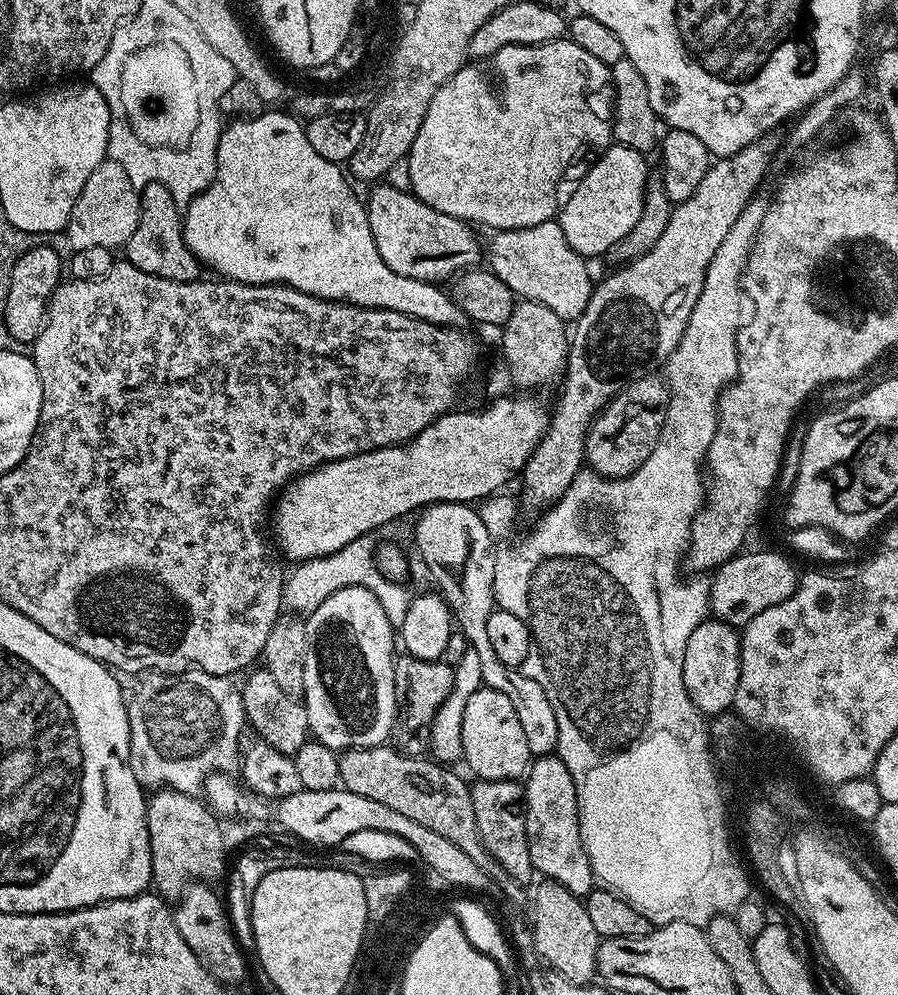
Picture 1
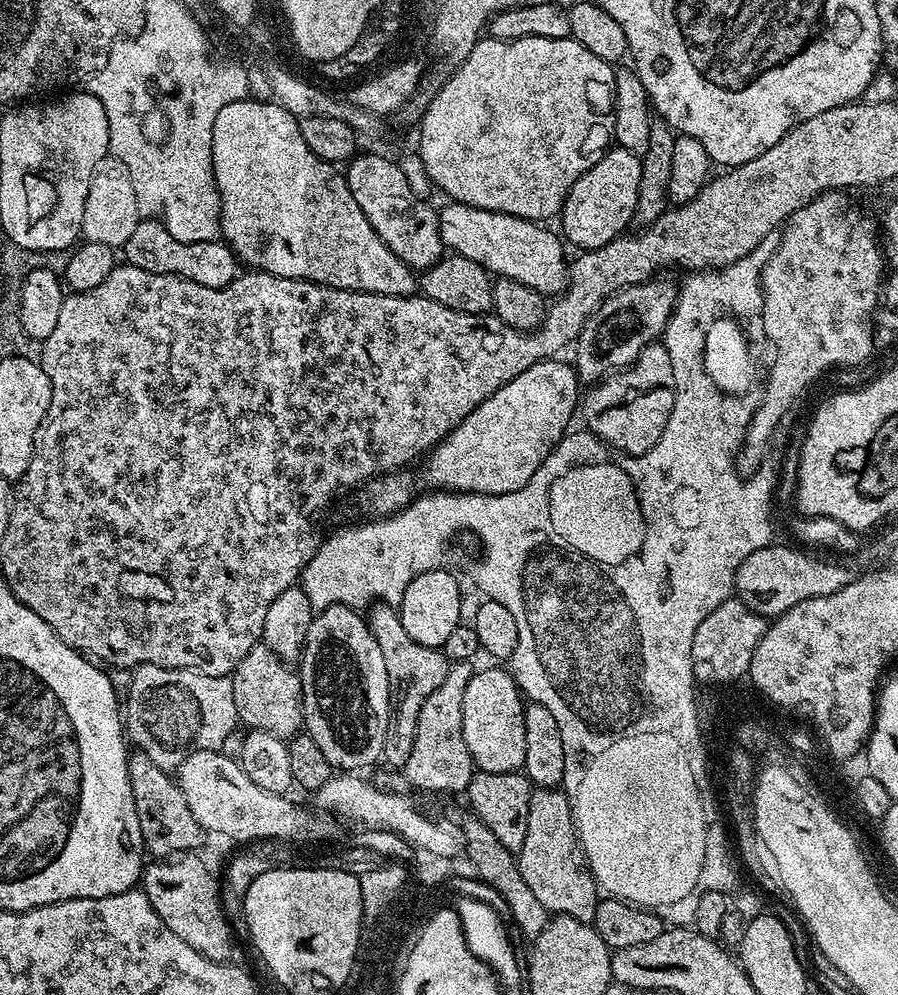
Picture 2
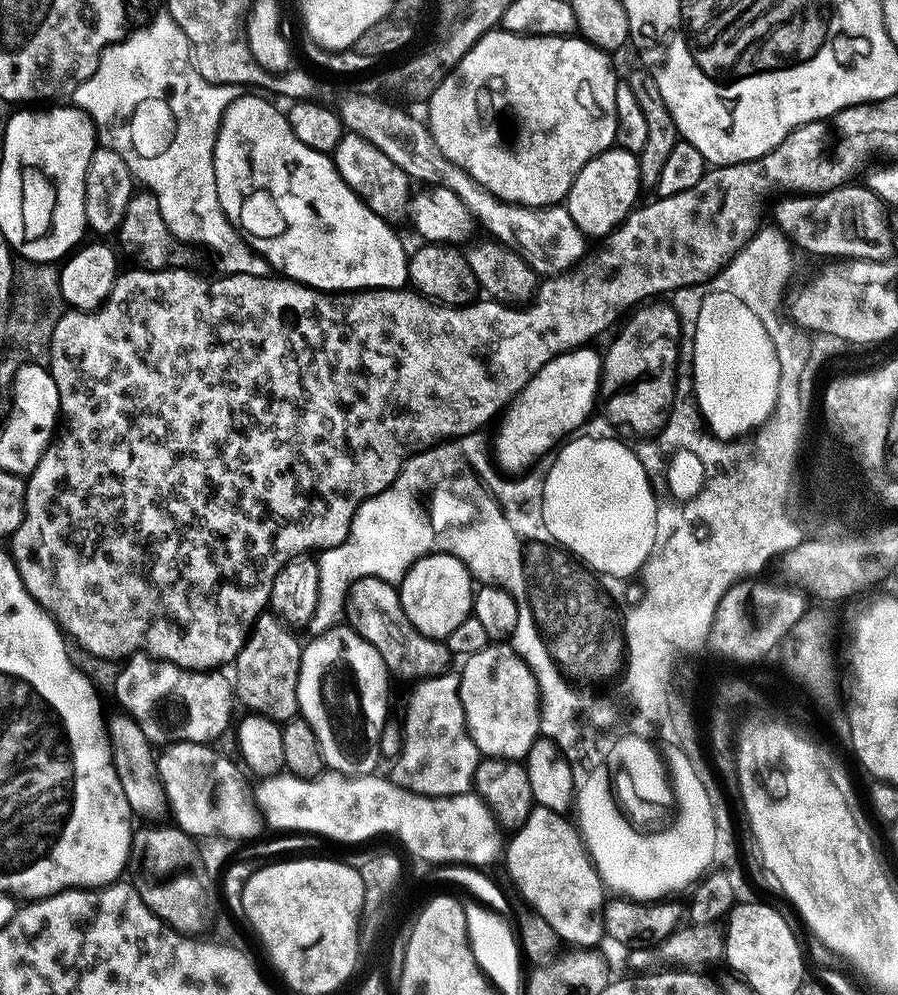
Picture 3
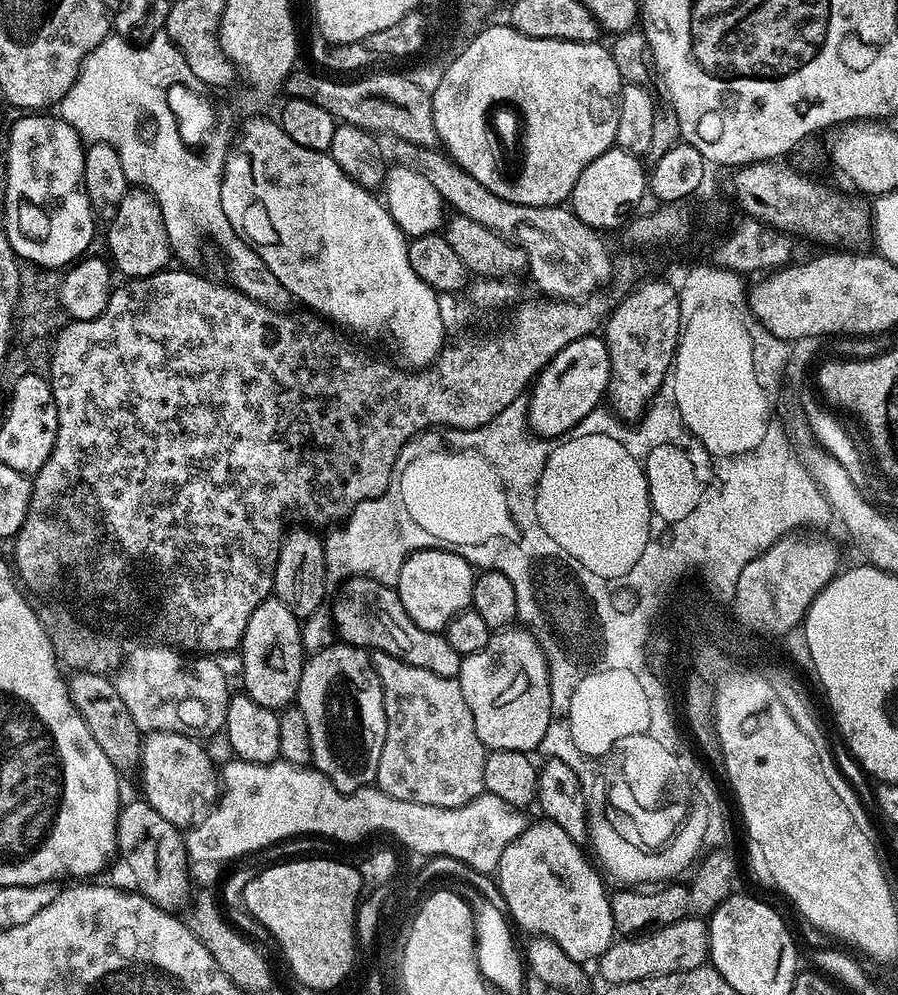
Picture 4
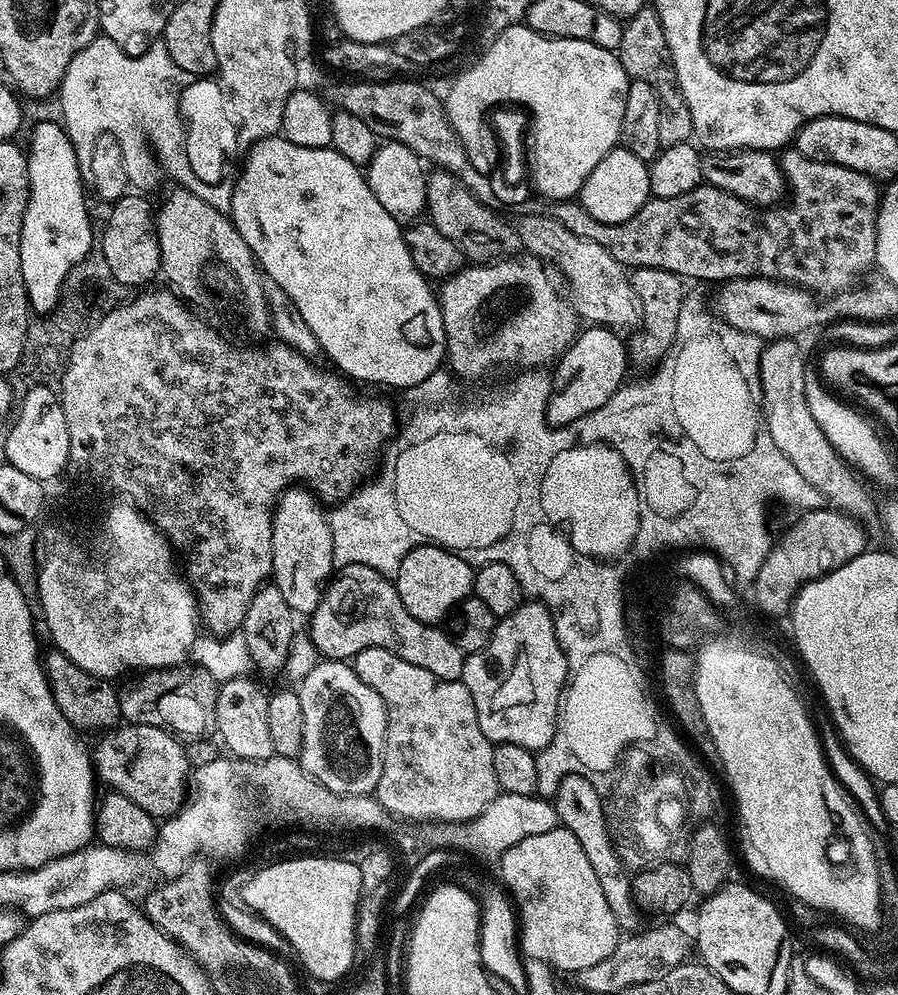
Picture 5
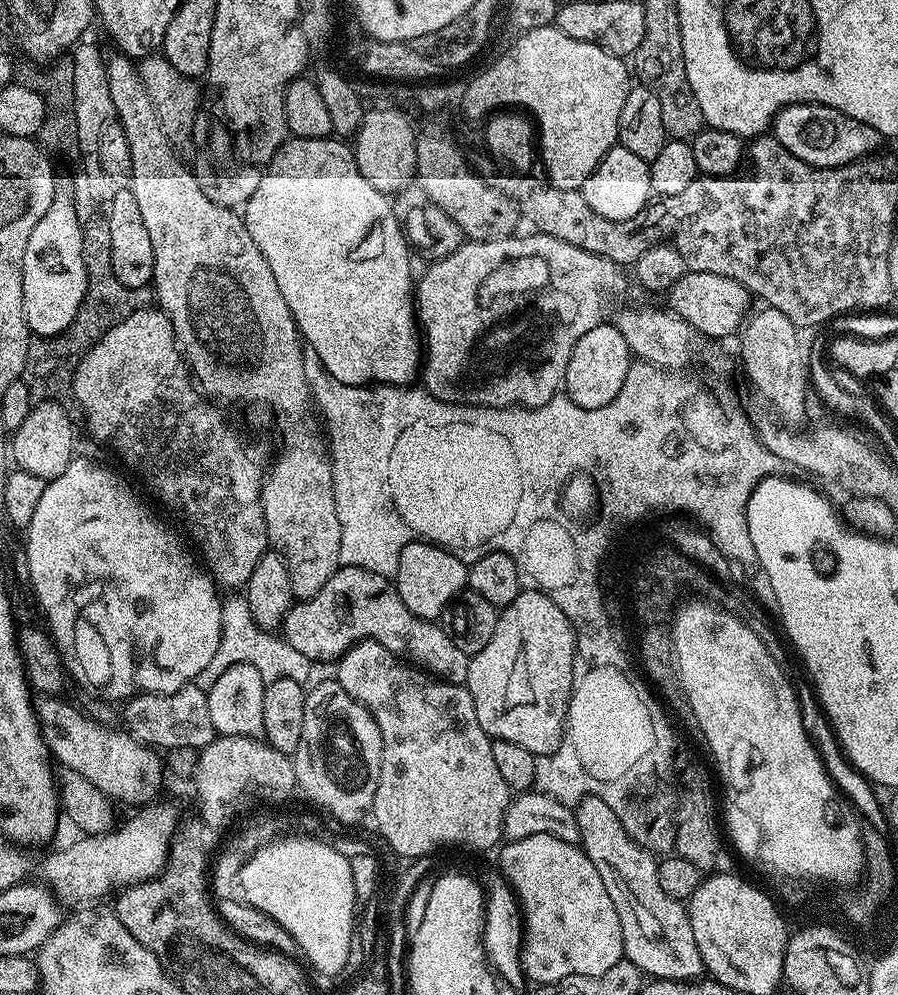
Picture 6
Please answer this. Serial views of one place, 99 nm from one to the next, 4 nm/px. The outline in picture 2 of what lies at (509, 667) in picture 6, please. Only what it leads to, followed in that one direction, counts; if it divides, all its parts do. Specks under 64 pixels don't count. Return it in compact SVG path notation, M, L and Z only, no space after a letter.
M488 668L485 672L477 671L466 686L466 698L462 706L462 730L466 746L472 755L472 763L481 772L514 772L524 767L526 754L526 722L524 721L522 693L512 678L511 671L500 668Z

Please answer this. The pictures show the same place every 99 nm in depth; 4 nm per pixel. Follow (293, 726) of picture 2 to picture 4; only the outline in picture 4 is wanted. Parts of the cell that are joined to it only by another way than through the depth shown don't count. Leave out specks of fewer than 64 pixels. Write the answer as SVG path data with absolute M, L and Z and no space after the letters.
M275 598L263 600L254 614L250 614L238 649L239 675L244 676L243 695L254 698L258 706L283 710L299 697L300 679L306 663L304 641L300 639L301 627L297 616Z

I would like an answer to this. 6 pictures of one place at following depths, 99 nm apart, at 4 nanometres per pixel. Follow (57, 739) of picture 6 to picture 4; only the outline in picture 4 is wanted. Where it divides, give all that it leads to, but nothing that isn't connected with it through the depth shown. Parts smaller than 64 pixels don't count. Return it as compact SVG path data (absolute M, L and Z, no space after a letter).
M150 732L143 737L140 746L140 784L144 787L143 799L147 800L150 807L158 810L166 822L177 826L188 826L197 819L217 799L218 796L218 768L212 764L207 756L205 745L199 739L183 732Z

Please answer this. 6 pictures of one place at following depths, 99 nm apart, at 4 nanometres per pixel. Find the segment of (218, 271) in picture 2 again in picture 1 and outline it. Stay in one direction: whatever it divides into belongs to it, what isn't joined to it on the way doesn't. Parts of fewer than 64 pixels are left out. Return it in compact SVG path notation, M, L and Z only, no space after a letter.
M150 182L145 188L139 189L139 193L138 226L122 248L122 252L128 255L125 256L127 263L138 266L138 270L146 270L146 274L154 274L158 278L170 278L174 282L201 279L202 265L184 241L182 208L176 203L174 194L170 194L170 190L158 182Z

